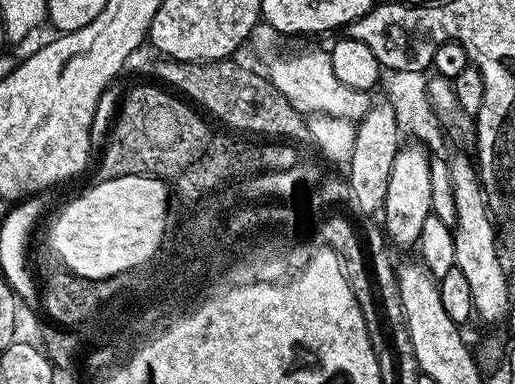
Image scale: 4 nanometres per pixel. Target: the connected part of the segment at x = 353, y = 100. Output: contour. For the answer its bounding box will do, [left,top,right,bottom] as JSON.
[267,49,371,121]

